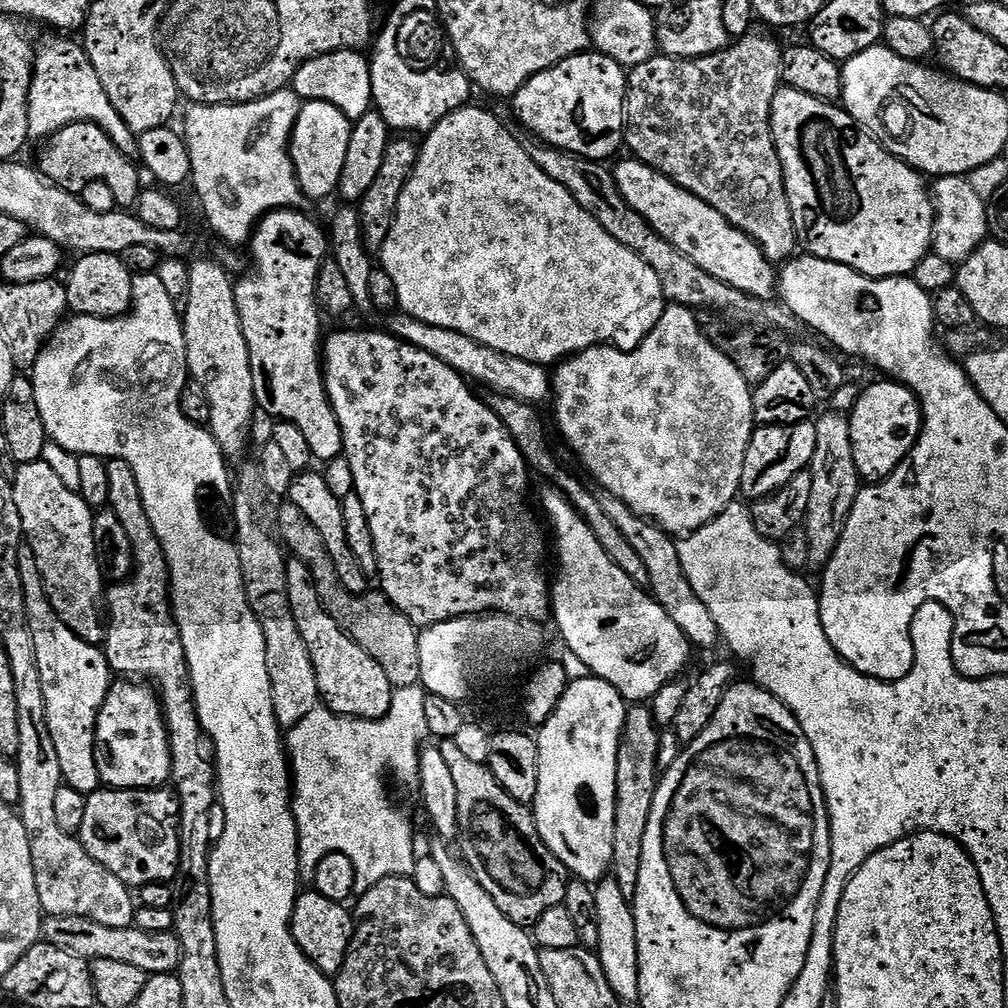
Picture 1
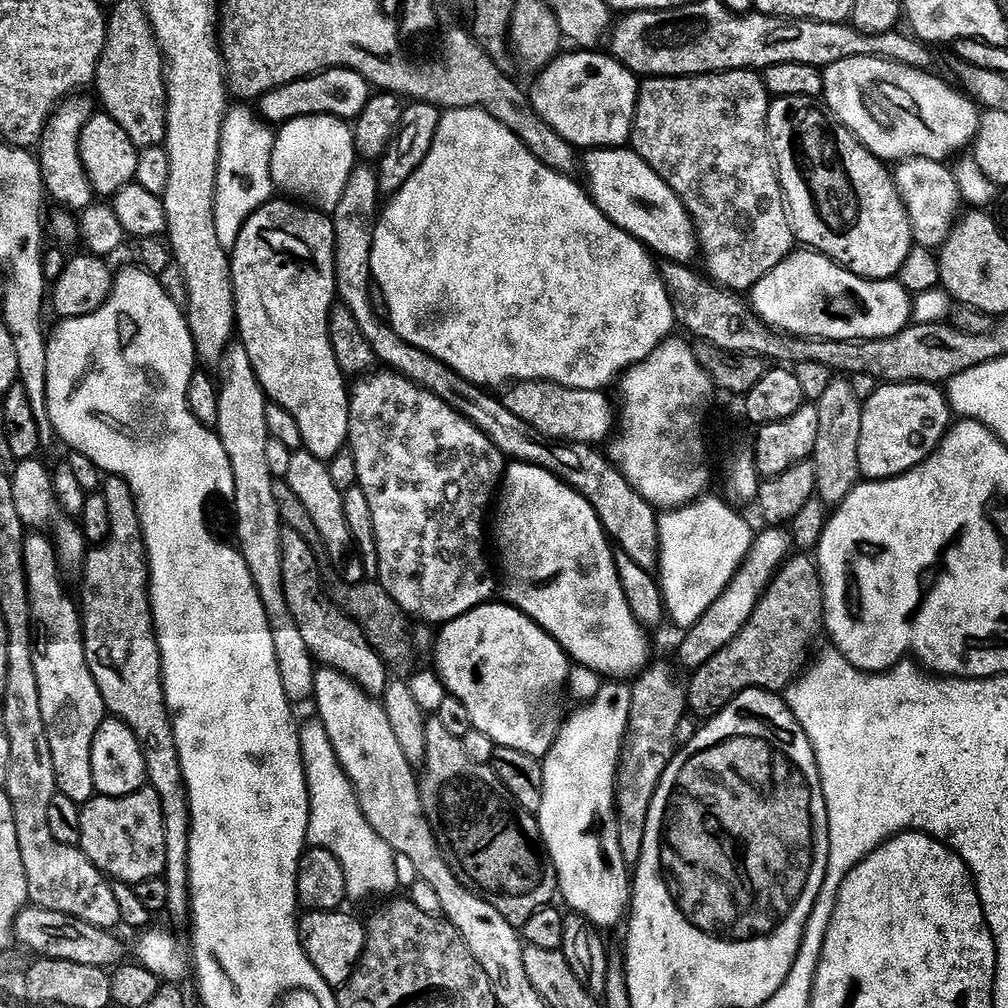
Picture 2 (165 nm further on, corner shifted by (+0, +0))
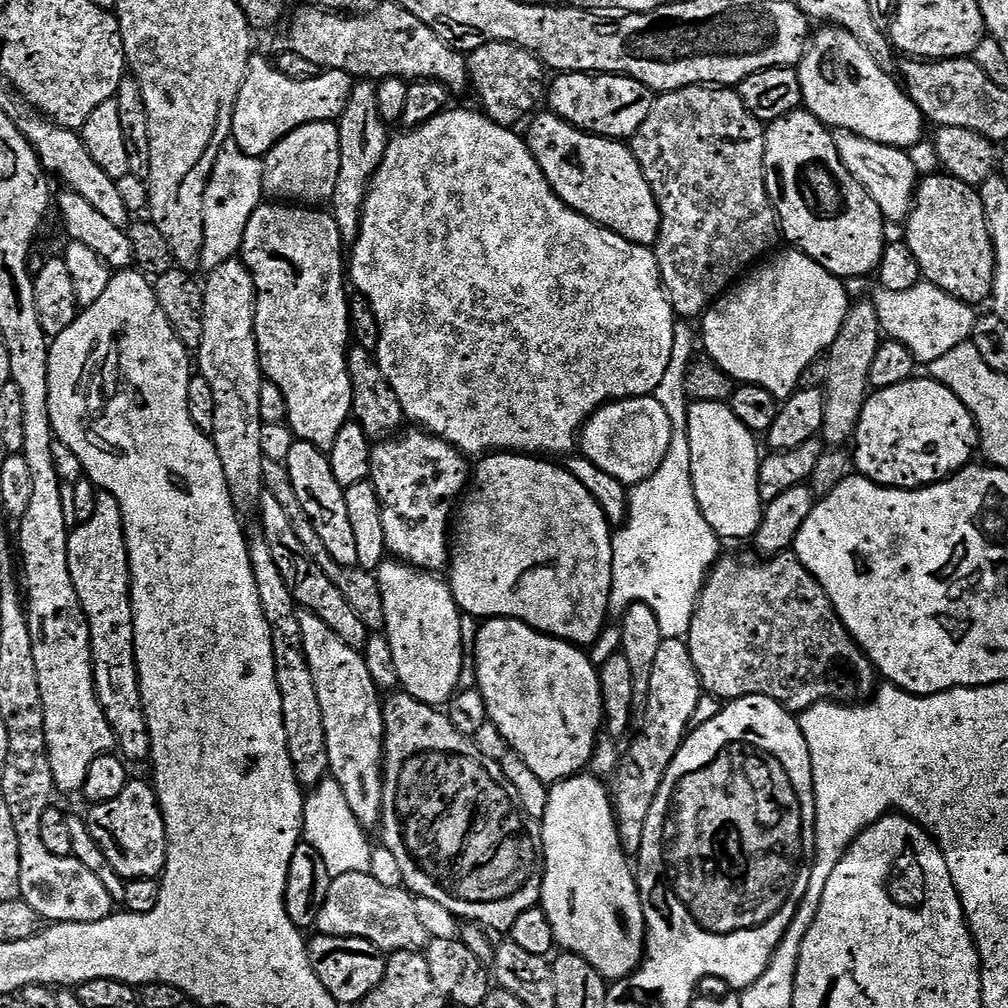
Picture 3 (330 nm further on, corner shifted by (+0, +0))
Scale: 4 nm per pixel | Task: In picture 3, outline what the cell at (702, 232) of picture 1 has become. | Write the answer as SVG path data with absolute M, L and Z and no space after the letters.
M551 110L533 115L530 123L532 125L529 126L528 132L526 131L528 148L561 202L573 208L578 214L590 218L594 223L609 228L619 236L625 236L630 242L645 246L655 245L660 238L660 207L650 190L650 182L646 182L627 143L607 140L605 136L591 136L581 128L566 123L561 116L557 116Z

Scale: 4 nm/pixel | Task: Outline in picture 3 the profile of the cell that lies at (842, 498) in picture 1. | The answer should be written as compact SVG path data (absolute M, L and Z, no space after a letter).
M864 298L857 304L855 301L842 322L842 330L838 330L838 338L834 338L831 348L826 353L828 378L822 388L826 414L820 431L825 445L844 446L847 445L847 440L849 443L855 437L860 415L870 395L868 375L881 343L878 310L872 305L871 299Z

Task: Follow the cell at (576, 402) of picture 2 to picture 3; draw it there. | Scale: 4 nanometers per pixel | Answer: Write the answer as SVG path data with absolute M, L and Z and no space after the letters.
M629 396L626 400L614 400L611 404L603 404L590 417L580 430L578 448L583 456L594 466L606 470L612 478L618 478L626 486L635 486L642 483L666 458L666 450L670 450L671 422L666 409L651 396Z

